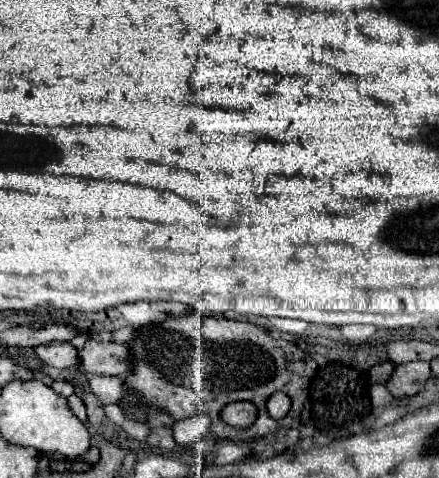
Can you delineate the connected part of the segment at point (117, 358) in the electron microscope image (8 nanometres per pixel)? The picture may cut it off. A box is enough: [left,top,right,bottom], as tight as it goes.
[78,342,132,376]

